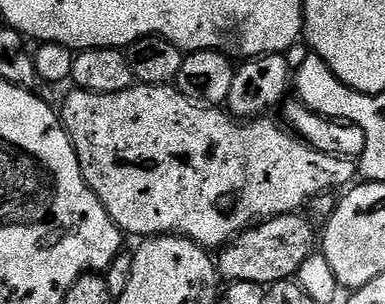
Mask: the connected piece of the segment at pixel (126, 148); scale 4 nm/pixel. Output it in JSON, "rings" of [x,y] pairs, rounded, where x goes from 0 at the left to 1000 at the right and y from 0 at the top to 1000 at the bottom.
{"rings":[[[351,273],[332,296],[301,309],[249,309],[210,296],[182,296],[171,332],[156,352],[156,391],[182,444],[187,480],[203,510],[208,559],[218,572],[218,599],[260,651],[270,691],[296,720],[304,750],[314,750],[330,780],[387,783],[395,776],[478,776],[486,789],[509,796],[519,813],[538,822],[564,822],[579,803],[595,803],[608,780],[639,760],[652,740],[701,724],[712,711],[748,711],[792,688],[797,674],[826,645],[865,635],[873,622],[896,622],[917,609],[925,592],[925,539],[917,523],[865,513],[834,503],[810,477],[795,470],[782,451],[756,441],[725,398],[712,388],[662,388],[647,401],[621,405],[595,368],[566,349],[527,349],[506,342],[478,306],[465,303],[460,286],[436,276],[361,276]]]}

